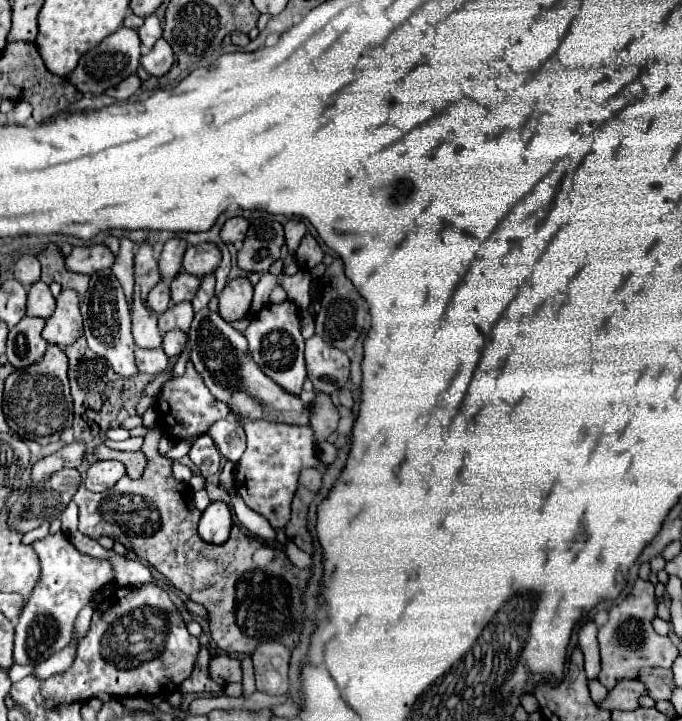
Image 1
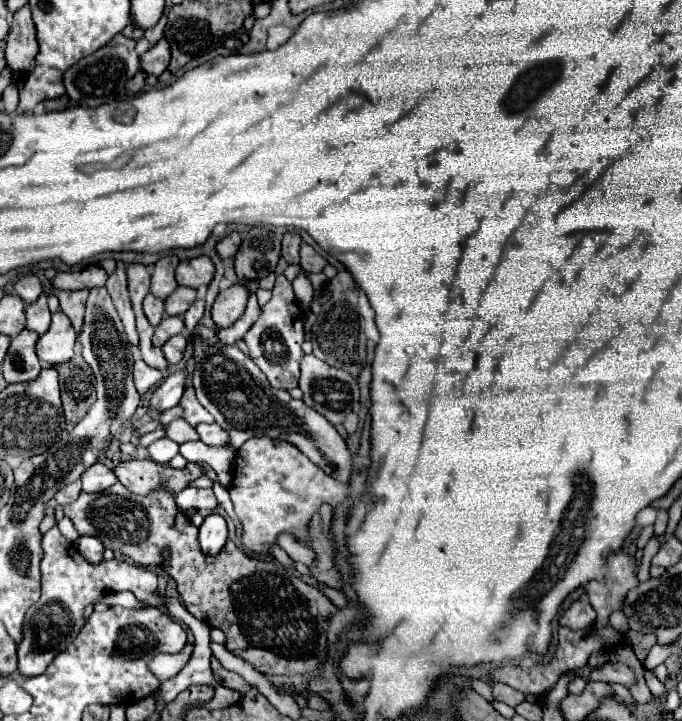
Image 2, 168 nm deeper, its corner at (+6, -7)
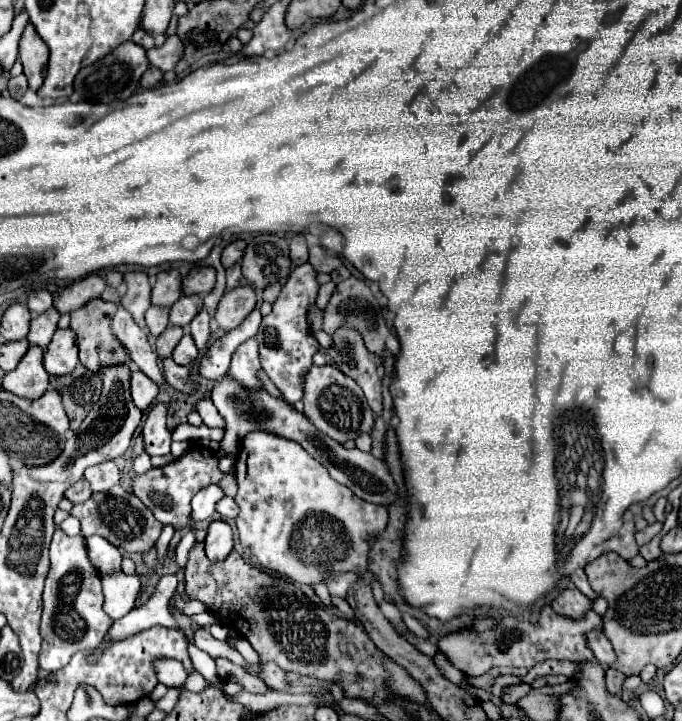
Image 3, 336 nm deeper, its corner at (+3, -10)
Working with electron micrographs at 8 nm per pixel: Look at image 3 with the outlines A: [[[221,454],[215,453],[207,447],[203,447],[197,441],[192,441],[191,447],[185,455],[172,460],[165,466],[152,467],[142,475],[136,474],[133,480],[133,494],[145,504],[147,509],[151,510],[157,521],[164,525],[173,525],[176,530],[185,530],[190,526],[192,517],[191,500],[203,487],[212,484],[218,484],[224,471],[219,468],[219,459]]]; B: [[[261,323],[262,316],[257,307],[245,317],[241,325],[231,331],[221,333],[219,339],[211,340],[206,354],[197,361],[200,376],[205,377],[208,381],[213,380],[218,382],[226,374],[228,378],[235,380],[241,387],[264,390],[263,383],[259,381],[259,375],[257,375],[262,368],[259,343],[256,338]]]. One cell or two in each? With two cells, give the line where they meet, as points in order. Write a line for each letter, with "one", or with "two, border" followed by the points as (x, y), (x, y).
A: one
B: two, border (255, 337), (247, 338), (232, 352), (226, 373)

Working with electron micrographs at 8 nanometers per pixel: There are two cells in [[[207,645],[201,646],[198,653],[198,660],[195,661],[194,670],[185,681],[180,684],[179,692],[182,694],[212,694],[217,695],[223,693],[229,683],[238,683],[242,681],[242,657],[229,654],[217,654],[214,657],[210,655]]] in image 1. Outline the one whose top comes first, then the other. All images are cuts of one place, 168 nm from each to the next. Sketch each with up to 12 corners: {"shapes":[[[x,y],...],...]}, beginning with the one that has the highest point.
{"shapes":[[[201,646],[194,670],[180,684],[182,694],[223,693],[209,672],[211,653]],[[211,656],[210,677],[223,688],[242,681],[242,657]]]}

